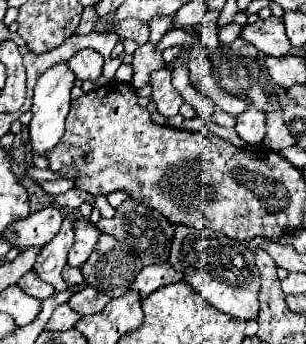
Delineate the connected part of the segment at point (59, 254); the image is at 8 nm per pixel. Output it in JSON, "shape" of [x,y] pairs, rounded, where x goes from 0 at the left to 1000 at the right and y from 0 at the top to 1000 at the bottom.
{"shape":[[[219,625],[212,637],[206,637],[206,654],[199,654],[199,672],[180,683],[180,695],[167,701],[167,706],[154,706],[134,730],[127,730],[127,741],[121,741],[121,759],[114,759],[114,788],[121,788],[121,799],[147,817],[147,823],[167,823],[173,834],[180,834],[180,852],[186,846],[206,846],[206,840],[245,840],[245,852],[252,846],[265,846],[265,840],[252,840],[245,828],[225,828],[225,823],[212,823],[206,817],[206,805],[199,805],[199,782],[212,776],[212,765],[219,765],[219,735],[225,735],[225,718],[239,712],[239,642],[245,642],[245,631],[239,625]]]}

